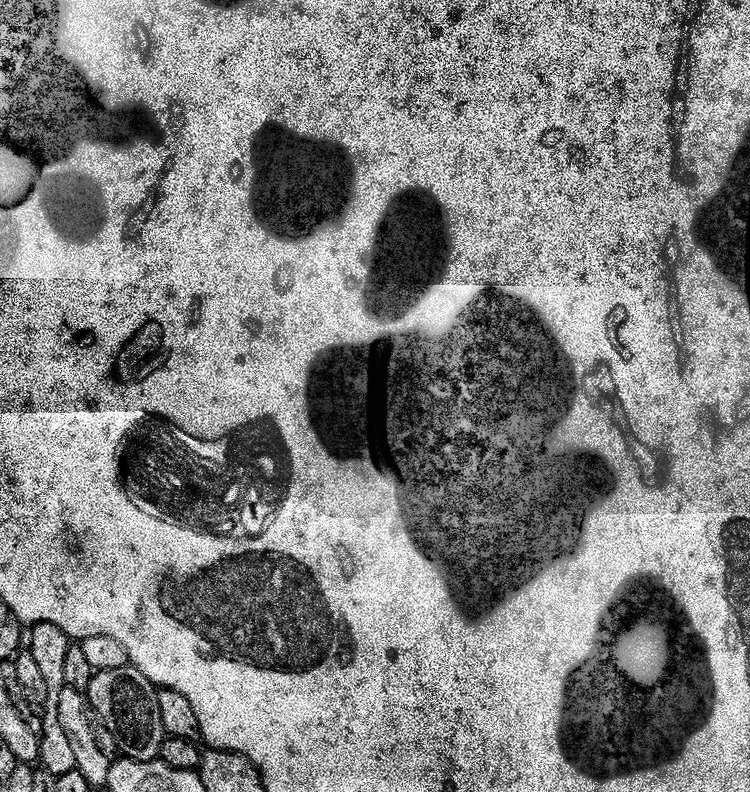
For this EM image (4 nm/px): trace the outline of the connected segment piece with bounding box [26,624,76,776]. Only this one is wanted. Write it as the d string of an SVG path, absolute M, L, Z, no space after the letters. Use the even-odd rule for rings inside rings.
M53 624L31 625L30 635L26 640L26 651L34 656L35 664L39 667L42 678L45 679L47 699L42 706L42 735L40 736L39 767L45 772L61 776L76 771L74 762L74 749L70 746L70 738L66 738L66 730L62 730L62 718L58 718L58 698L62 698L64 689L66 654L74 647L73 641L58 626Z

